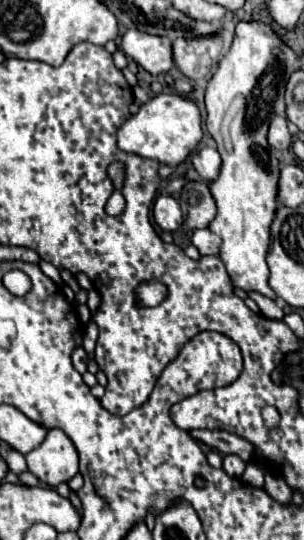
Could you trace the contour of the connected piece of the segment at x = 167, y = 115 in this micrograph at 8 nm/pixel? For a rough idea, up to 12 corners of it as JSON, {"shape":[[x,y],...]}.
{"shape":[[152,96],[118,132],[120,150],[182,164],[202,140],[186,96]]}

